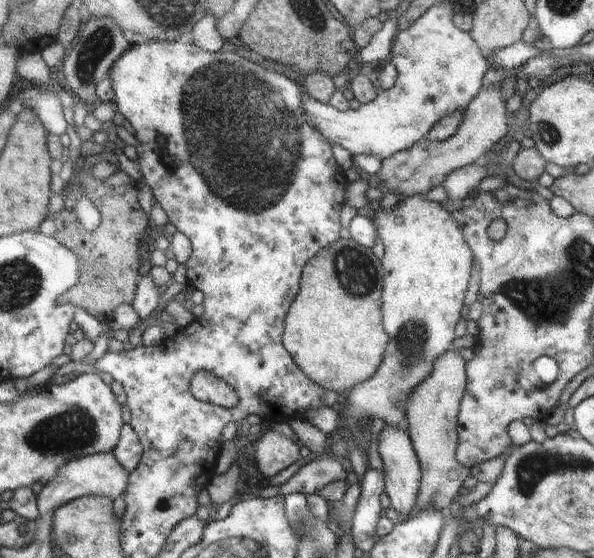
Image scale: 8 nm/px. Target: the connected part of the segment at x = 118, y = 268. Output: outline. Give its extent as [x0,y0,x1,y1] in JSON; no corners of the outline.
[53,169,154,324]

